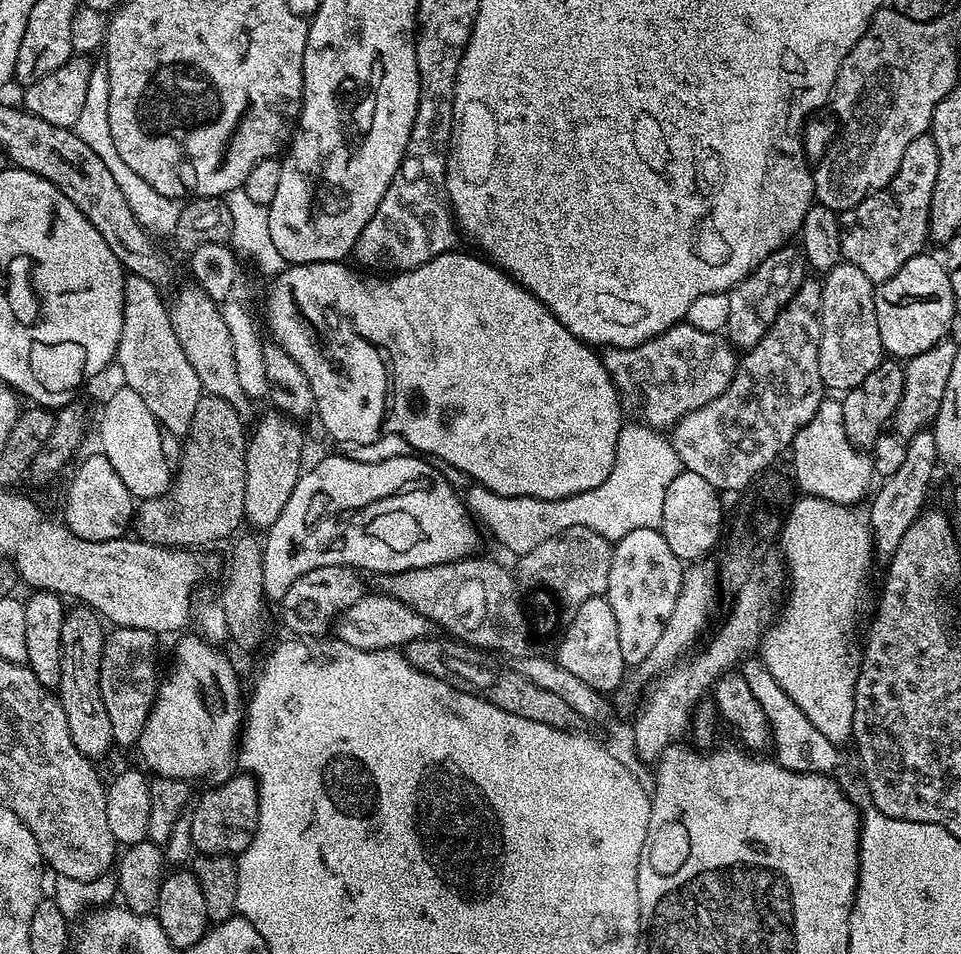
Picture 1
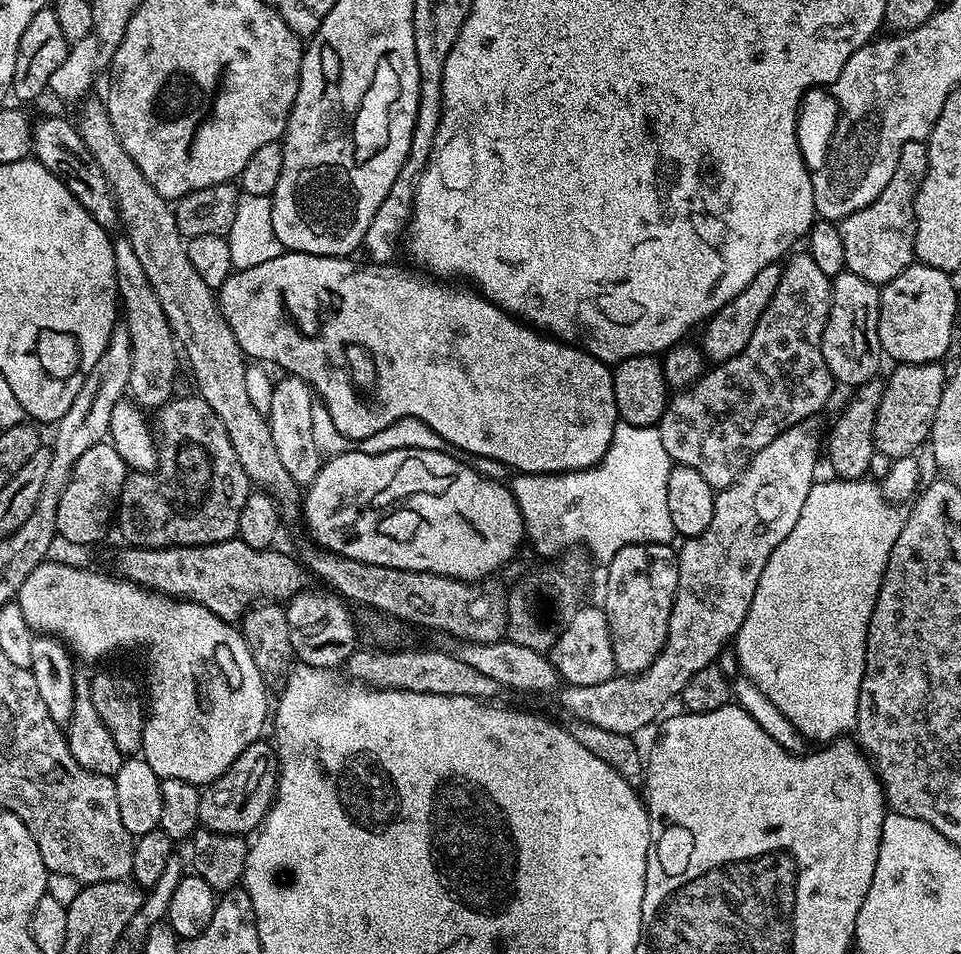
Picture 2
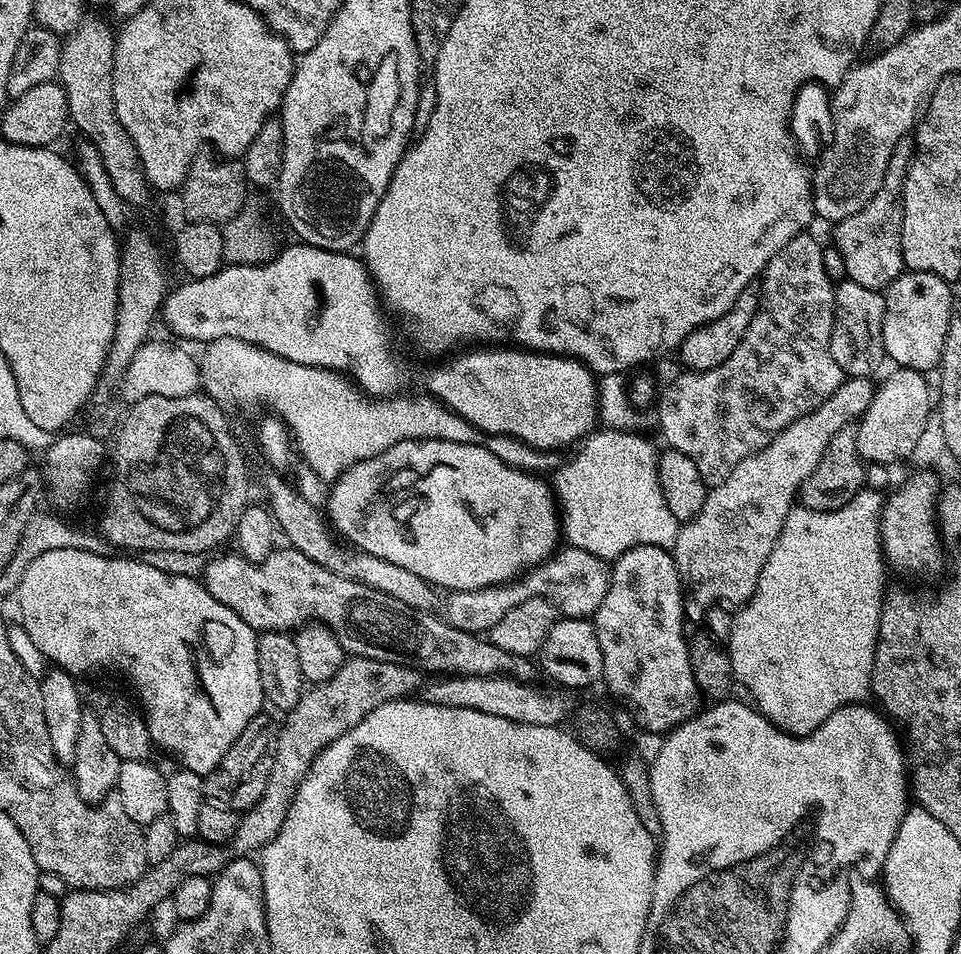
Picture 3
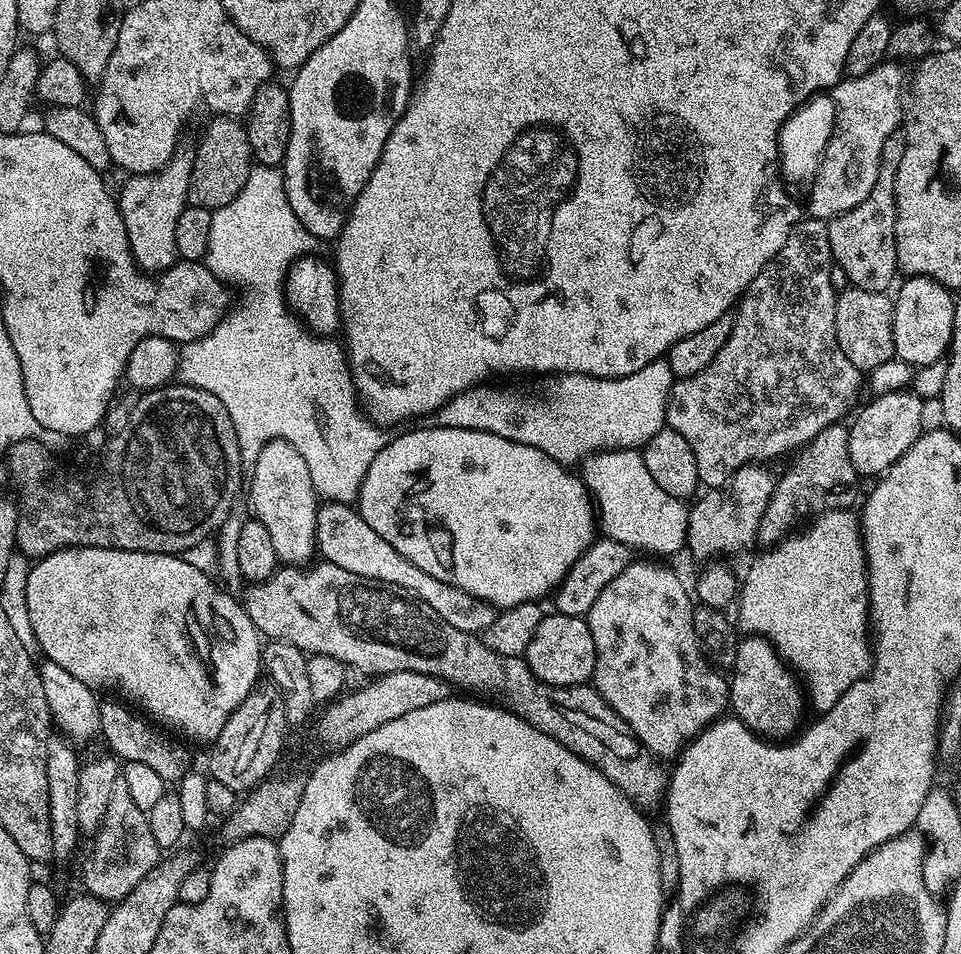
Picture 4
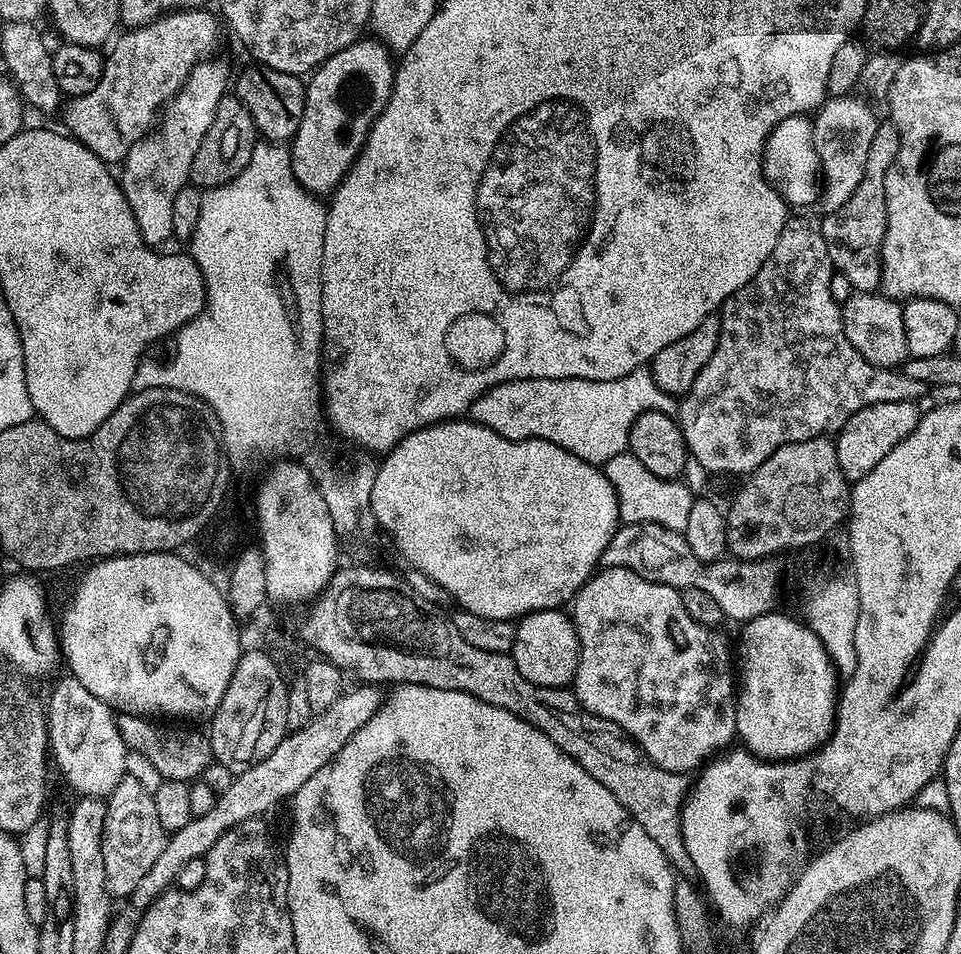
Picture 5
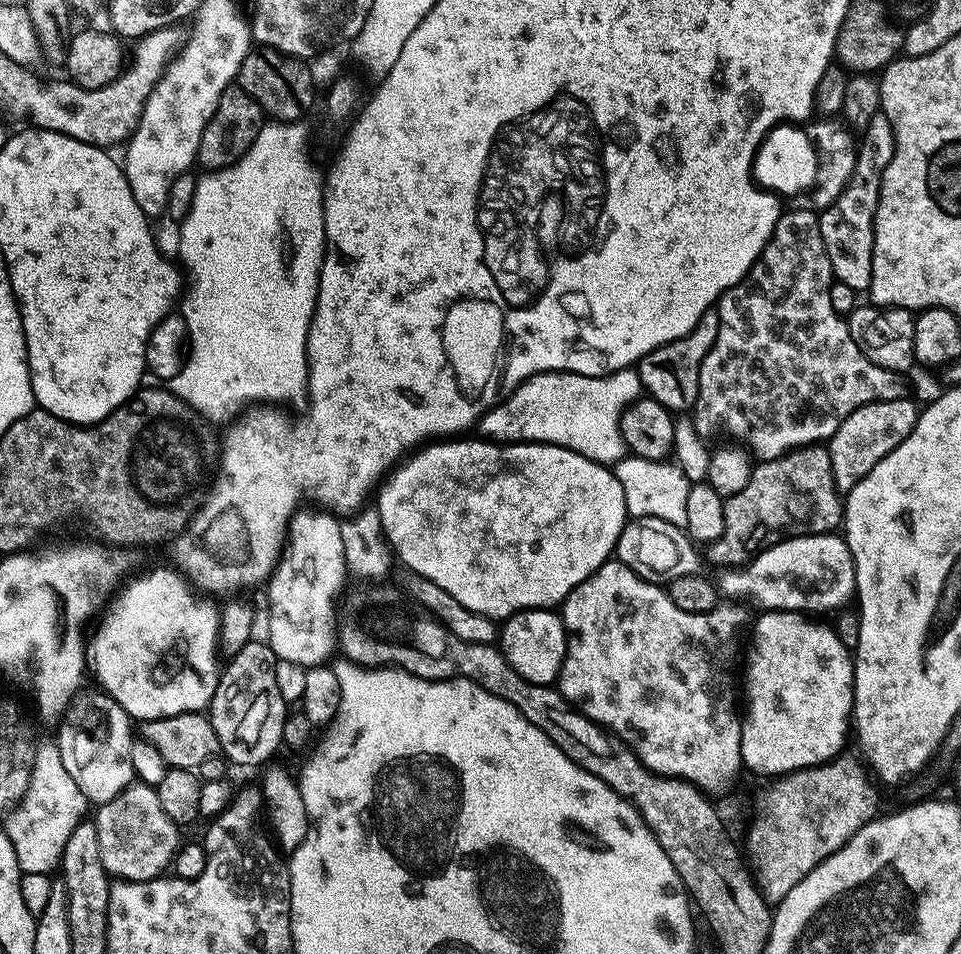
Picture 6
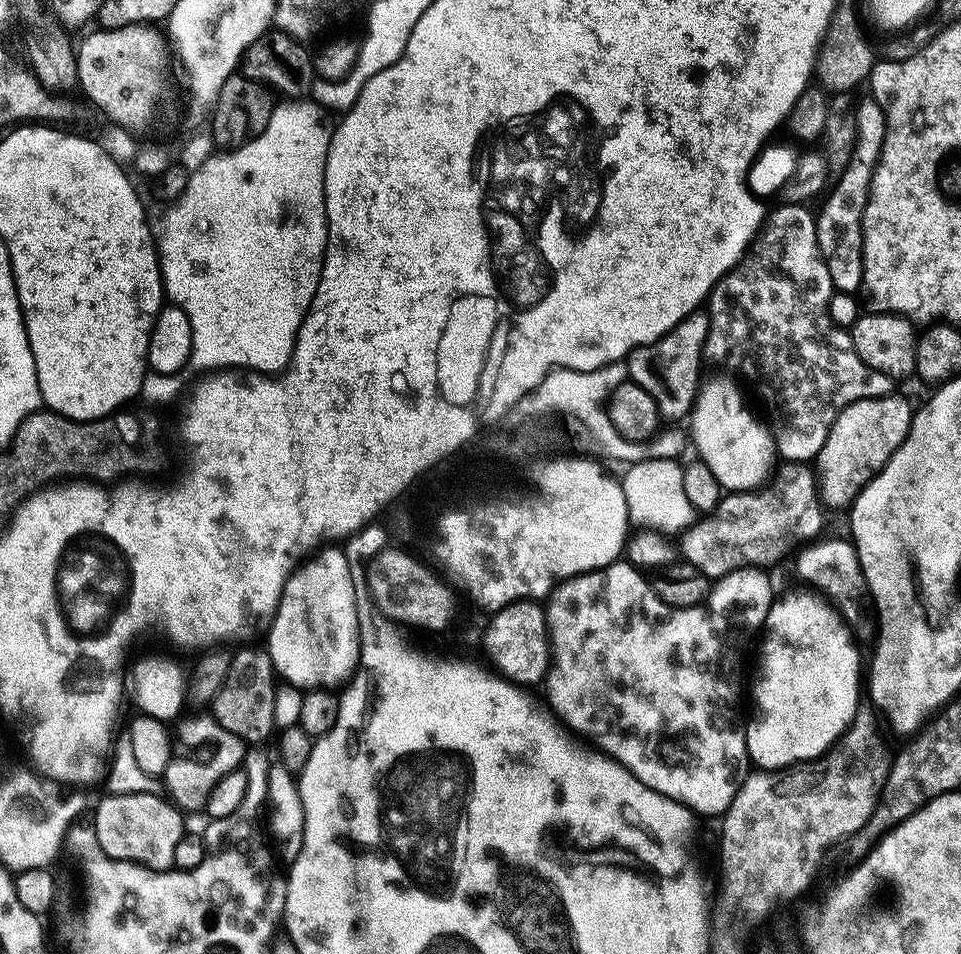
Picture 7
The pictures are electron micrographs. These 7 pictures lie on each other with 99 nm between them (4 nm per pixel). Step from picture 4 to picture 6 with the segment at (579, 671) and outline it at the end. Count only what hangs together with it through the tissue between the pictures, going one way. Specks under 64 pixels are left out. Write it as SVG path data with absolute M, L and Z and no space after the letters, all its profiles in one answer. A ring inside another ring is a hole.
M530 608L516 612L498 628L498 647L506 662L510 662L510 666L518 674L522 674L522 678L535 684L552 686L557 683L567 645L563 619L547 608Z

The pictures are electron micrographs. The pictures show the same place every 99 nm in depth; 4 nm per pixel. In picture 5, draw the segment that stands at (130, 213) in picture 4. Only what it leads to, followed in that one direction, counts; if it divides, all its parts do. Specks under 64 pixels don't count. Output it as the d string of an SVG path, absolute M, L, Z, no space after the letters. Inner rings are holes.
M205 58L193 66L179 92L159 113L158 127L151 134L142 137L124 155L122 167L119 169L121 172L118 172L120 188L124 191L126 202L130 202L134 222L138 222L138 230L150 246L164 246L167 245L164 244L167 240L173 239L174 198L178 195L178 190L182 190L189 183L190 162L194 162L194 154L198 154L198 146L202 146L202 138L206 138L206 130L210 130L210 122L214 122L214 110L218 110L218 102L230 88L230 76L228 80L227 70L212 59L216 58Z

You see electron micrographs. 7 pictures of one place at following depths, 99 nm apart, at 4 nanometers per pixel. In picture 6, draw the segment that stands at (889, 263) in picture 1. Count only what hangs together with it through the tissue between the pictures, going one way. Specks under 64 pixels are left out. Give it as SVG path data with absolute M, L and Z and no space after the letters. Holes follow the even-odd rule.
M882 111L859 133L856 145L854 172L846 186L830 207L819 213L822 242L830 258L835 283L850 286L857 294L867 293L872 273L872 251L874 250L874 214L878 206L878 194L882 186L882 174L890 166L894 154L894 130Z

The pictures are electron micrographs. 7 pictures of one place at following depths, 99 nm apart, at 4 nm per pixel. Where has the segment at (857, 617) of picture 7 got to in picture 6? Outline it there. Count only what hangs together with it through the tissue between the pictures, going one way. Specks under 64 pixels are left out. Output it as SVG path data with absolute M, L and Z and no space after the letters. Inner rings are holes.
M819 532L813 536L789 536L778 543L756 553L746 566L730 568L719 573L718 588L728 598L744 598L749 596L757 600L764 610L774 612L803 612L805 614L820 614L816 612L832 612L843 604L853 603L856 595L856 571L854 558L848 549L848 543L843 535L831 532Z

